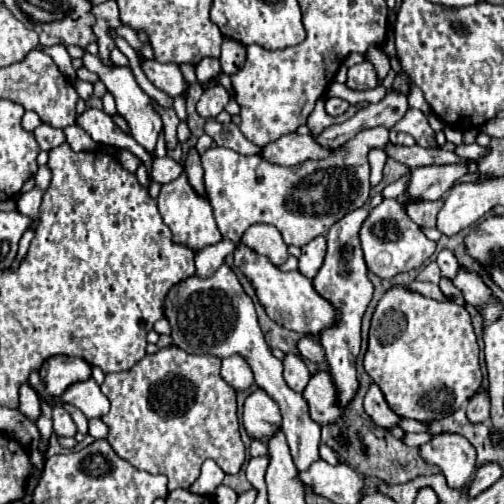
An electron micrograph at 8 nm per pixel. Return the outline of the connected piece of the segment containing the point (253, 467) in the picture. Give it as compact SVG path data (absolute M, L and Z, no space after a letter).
M268 453L264 457L252 457L248 461L248 467L246 467L246 477L248 481L258 489L258 491L266 491L266 483L264 483L264 473L266 473L266 467L268 467Z

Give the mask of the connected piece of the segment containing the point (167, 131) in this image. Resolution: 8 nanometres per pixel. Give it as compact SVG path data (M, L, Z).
M154 99L150 101L150 105L152 105L152 109L156 111L156 113L160 113L160 117L162 117L162 121L164 121L164 137L166 137L166 145L172 149L178 141L176 141L176 127L178 127L178 123L180 123L180 119L178 119L178 115L176 115L176 111L170 107L170 109L164 109L164 107L160 107Z

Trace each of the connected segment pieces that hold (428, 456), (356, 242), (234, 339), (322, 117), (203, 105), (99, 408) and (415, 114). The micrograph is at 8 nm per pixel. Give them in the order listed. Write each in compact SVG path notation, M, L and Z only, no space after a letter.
M432 435L428 443L418 447L418 453L428 465L440 467L450 487L466 493L466 485L470 485L470 477L476 471L476 449L464 435Z
M360 207L360 209L350 211L348 215L344 215L340 221L336 221L330 227L330 231L326 235L328 253L326 253L322 269L318 271L318 275L314 279L316 291L322 297L326 297L338 311L342 311L338 327L330 327L320 333L320 345L326 351L326 357L330 363L330 375L334 379L334 385L338 387L338 393L340 393L338 399L340 399L342 407L352 401L356 387L358 387L358 383L356 383L356 355L360 353L360 319L362 319L362 313L366 311L366 307L372 299L372 291L374 291L370 279L366 277L368 267L364 263L364 255L362 255L360 239L358 239L360 227L366 221L366 217L368 217L368 209Z
M226 263L210 275L198 277L192 275L186 281L174 285L164 301L166 319L172 327L172 341L176 347L184 349L186 353L210 353L216 357L240 355L246 359L254 373L256 385L266 391L280 407L282 413L282 433L286 435L290 453L298 469L306 469L310 461L318 461L318 445L320 445L320 425L312 421L308 413L308 403L300 393L294 393L284 377L282 377L282 361L276 359L264 339L264 333L258 325L258 317L254 311L252 299L246 295L242 283L238 281L234 269Z
M320 97L316 101L316 109L308 117L310 133L320 133L322 129L326 129L326 125L334 125L334 123L342 123L344 121L344 117L330 117L325 111L324 102L324 99Z
M216 85L212 89L206 89L200 97L200 101L196 103L196 111L200 117L206 119L214 119L220 111L224 111L224 107L228 105L230 95L222 85Z
M94 379L70 385L70 389L62 395L62 401L80 409L88 419L104 417L110 409L110 403L106 401L106 395L100 391L100 387Z
M410 109L410 113L406 113L406 117L402 121L398 121L394 125L396 131L402 131L402 133L408 133L416 139L416 143L424 149L432 149L436 147L436 137L434 137L434 131L432 127L428 125L428 119L422 111L416 111L416 109Z

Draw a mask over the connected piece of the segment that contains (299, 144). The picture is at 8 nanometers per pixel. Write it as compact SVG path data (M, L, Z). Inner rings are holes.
M298 133L282 135L260 149L262 159L288 167L300 165L306 159L322 159L330 153L332 149L318 149L318 145L314 145L312 135L298 135Z

